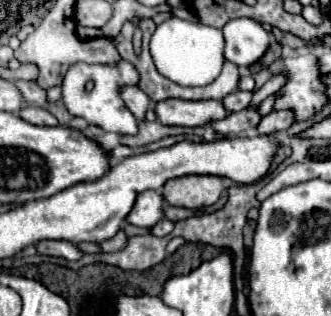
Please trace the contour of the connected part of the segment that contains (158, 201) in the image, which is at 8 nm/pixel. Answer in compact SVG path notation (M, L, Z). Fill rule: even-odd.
M153 190L141 192L137 196L131 212L127 214L125 222L133 224L133 226L141 226L141 228L151 228L163 218L161 208L163 208L163 196L159 192L153 192Z

